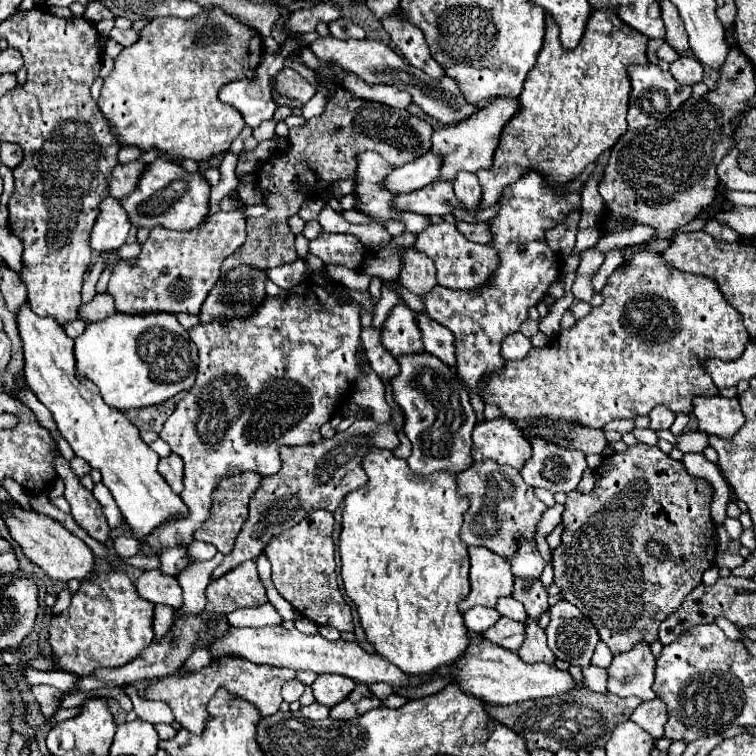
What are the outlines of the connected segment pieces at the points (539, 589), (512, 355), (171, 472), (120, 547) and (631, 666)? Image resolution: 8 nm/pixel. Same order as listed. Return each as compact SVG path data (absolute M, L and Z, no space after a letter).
M514 579L514 591L512 597L520 601L530 617L540 617L544 611L548 611L548 593L540 579Z
M514 333L512 337L506 337L504 339L504 345L502 345L502 357L506 361L520 361L528 355L528 351L532 349L530 345L530 339L524 337L522 333Z
M172 453L168 459L160 459L158 469L160 469L162 477L166 479L166 483L172 487L172 491L180 495L184 489L184 485L182 485L182 473L184 473L182 461Z
M116 537L116 551L120 557L132 557L140 551L140 541L134 537Z
M636 645L636 649L628 651L628 653L620 653L612 659L612 665L608 669L608 691L620 697L630 697L636 695L640 699L654 699L654 691L652 691L652 683L654 683L654 655L650 651L648 645Z

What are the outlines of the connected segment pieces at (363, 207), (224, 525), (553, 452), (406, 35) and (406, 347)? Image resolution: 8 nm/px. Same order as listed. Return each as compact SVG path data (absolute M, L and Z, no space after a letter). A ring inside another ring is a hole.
M364 151L364 153L360 153L358 157L356 157L356 177L354 177L354 183L356 183L356 189L354 189L354 197L356 197L356 203L354 203L354 209L370 215L372 217L372 221L376 221L376 223L380 223L380 225L386 225L388 221L402 221L404 223L404 231L406 233L414 233L414 235L418 235L418 233L422 233L428 225L430 225L430 219L428 217L424 217L424 215L416 215L416 213L410 213L410 211L400 211L400 209L396 209L394 205L392 205L392 201L394 201L394 193L390 191L390 189L386 189L384 187L384 181L386 181L386 177L388 177L388 173L394 169L386 159L382 159L378 153L374 153L374 151Z
M238 473L226 479L218 481L218 487L212 491L212 507L210 507L210 517L202 523L200 529L194 531L194 539L198 541L206 541L212 543L222 555L228 555L234 547L234 539L244 523L246 517L246 505L248 505L248 497L254 493L254 489L258 489L260 485L260 475L258 473Z
M536 439L532 441L532 457L520 473L530 487L542 487L552 493L570 493L578 487L586 467L586 457L582 453Z
M400 11L392 17L386 17L382 21L382 27L388 31L392 43L412 67L424 71L434 81L440 81L444 77L444 69L432 59L424 35L414 25L404 25L404 21L400 21Z
M400 295L398 299L400 301L390 309L380 333L380 343L392 357L396 357L398 353L424 351L420 327L416 323L416 313L406 305L406 301Z

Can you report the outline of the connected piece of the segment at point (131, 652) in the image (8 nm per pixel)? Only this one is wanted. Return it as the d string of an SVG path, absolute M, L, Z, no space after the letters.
M98 573L82 581L66 611L52 617L48 627L48 645L56 669L88 677L98 667L120 667L136 659L154 639L154 605L144 601L124 573Z

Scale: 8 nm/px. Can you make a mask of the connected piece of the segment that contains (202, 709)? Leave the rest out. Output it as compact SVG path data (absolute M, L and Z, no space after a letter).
M222 657L212 661L208 667L204 667L198 673L188 673L188 675L168 675L164 681L156 681L146 689L148 699L160 699L166 701L174 713L174 719L182 725L188 727L192 733L202 733L204 731L204 721L208 719L206 705L214 697L218 687L226 687L232 695L242 697L250 703L254 703L262 717L268 717L280 709L282 695L280 689L284 681L292 679L294 671L286 667L270 667L270 665L256 665L250 661L240 661L238 657Z

